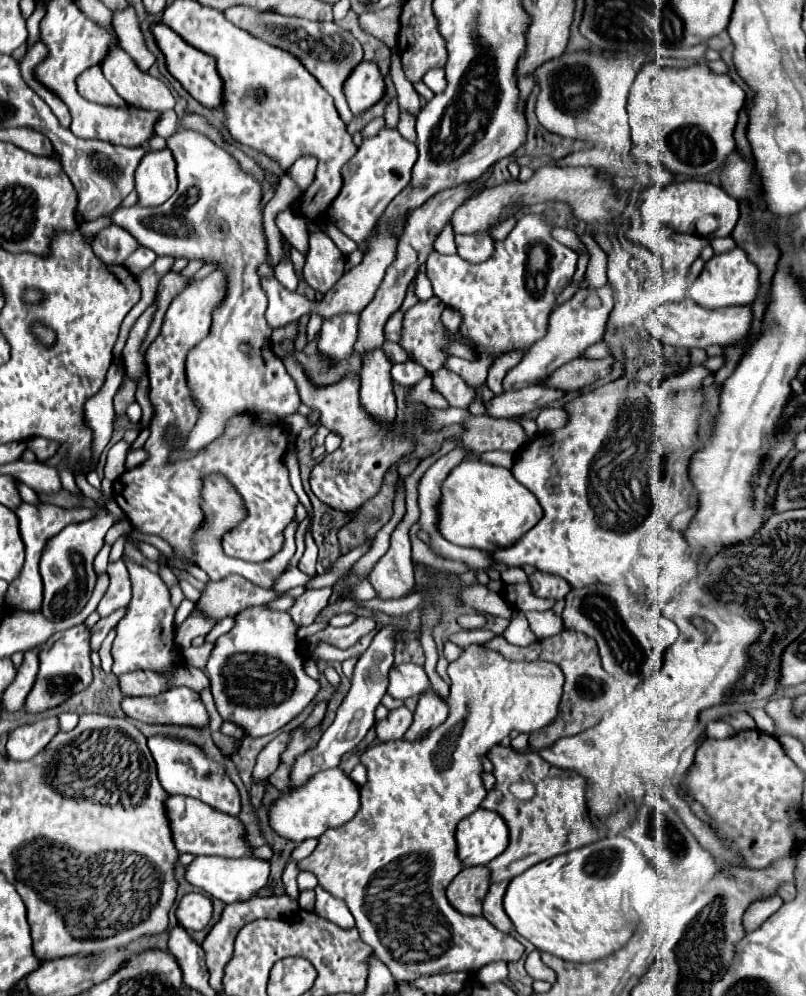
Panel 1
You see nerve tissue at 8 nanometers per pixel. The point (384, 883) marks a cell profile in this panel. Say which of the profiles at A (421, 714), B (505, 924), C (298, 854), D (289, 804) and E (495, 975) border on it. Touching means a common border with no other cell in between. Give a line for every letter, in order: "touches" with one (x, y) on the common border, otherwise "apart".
A: touches (432, 728)
B: touches (495, 926)
C: touches (311, 852)
D: touches (351, 819)
E: touches (489, 963)

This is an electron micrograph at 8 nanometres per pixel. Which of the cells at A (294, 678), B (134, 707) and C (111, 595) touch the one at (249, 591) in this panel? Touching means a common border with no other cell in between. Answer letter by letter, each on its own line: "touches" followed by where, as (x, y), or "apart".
A: touches (249, 607)
B: apart
C: apart

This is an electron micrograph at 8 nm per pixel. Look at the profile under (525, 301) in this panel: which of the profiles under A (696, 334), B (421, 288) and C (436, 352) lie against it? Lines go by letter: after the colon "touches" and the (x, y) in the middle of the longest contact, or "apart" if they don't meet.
A: apart
B: touches (430, 283)
C: touches (466, 337)

